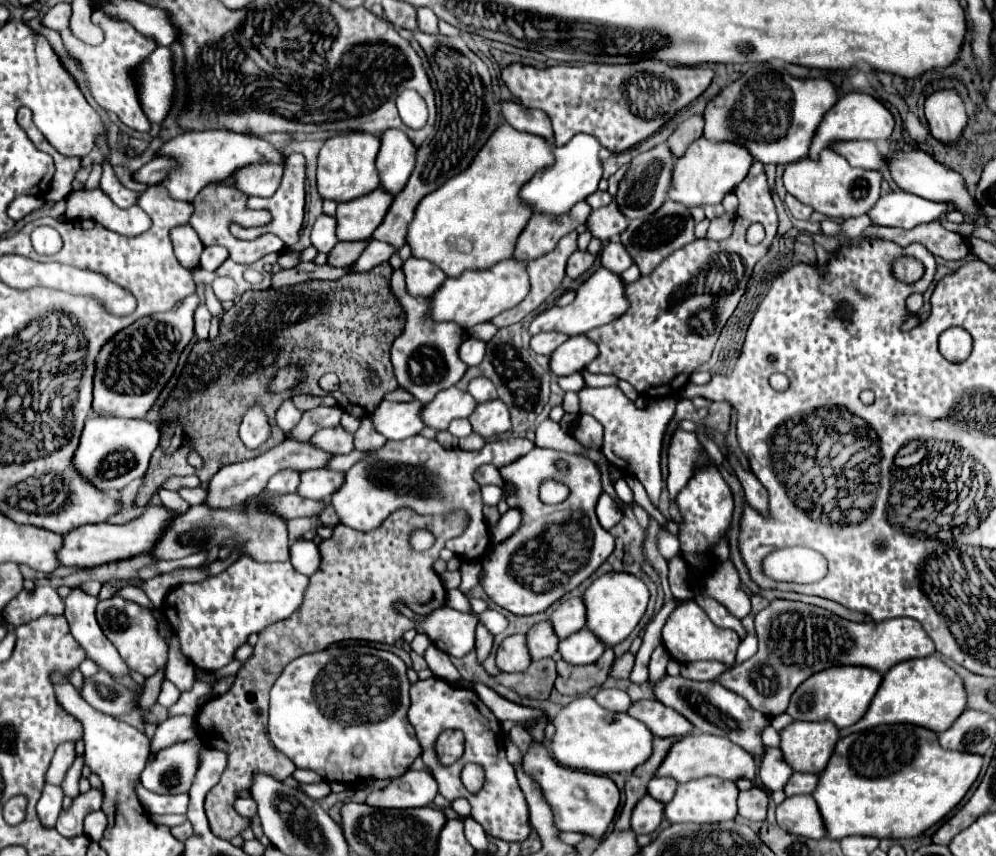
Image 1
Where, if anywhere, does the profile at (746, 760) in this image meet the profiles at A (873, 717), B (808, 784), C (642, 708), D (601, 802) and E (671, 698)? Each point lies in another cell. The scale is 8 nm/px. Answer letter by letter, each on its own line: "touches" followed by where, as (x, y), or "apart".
A: apart
B: apart
C: touches (686, 734)
D: apart
E: touches (731, 741)

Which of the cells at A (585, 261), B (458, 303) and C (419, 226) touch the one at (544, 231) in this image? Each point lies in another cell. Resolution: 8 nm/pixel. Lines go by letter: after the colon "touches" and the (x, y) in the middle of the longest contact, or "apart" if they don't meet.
A: apart
B: touches (517, 261)
C: touches (519, 234)

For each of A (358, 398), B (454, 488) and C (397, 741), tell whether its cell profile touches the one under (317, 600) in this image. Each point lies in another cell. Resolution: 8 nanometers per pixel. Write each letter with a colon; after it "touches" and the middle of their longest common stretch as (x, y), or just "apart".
A: apart
B: touches (418, 514)
C: touches (269, 702)

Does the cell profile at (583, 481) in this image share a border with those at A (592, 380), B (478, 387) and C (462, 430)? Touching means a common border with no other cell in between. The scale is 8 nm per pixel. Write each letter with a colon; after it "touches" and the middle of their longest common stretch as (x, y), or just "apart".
A: apart
B: apart
C: apart

